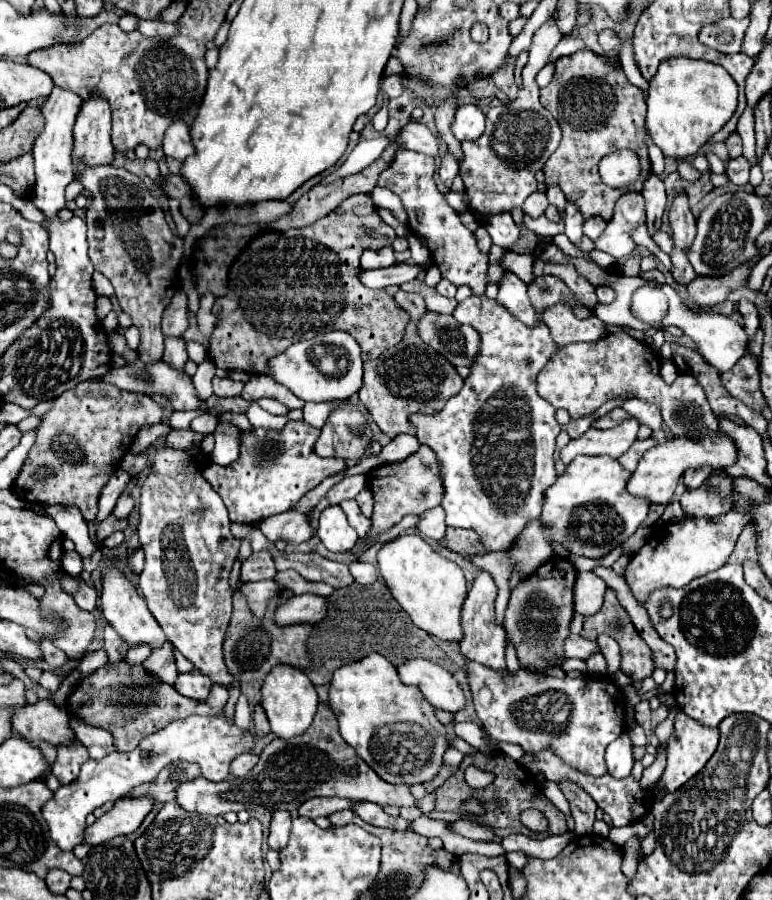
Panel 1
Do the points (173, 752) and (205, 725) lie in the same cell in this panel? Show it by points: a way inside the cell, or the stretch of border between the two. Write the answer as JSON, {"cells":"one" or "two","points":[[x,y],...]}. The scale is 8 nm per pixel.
{"cells":"one","points":[[195,736]]}

